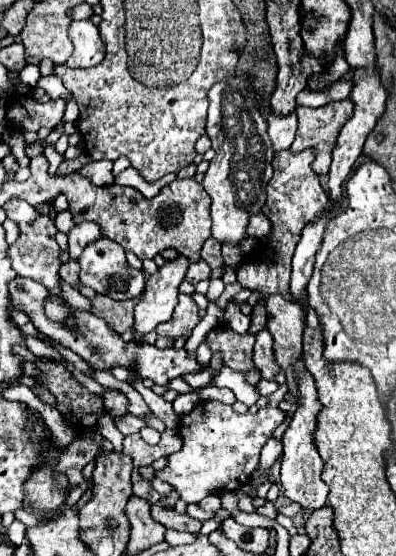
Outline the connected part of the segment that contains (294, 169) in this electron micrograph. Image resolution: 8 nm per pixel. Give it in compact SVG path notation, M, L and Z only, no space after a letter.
M284 150L284 152L278 152L272 162L274 176L272 176L270 184L266 186L268 198L266 198L266 206L262 210L272 222L272 234L270 234L268 242L260 244L260 250L258 250L260 254L256 252L256 254L244 256L244 264L236 270L238 282L242 284L242 288L258 290L262 294L260 302L256 304L256 308L252 312L252 326L250 326L252 334L260 332L266 326L266 310L264 310L264 302L262 302L266 296L282 294L288 300L292 298L290 290L288 290L288 274L290 274L290 262L292 262L294 248L300 240L300 232L328 204L328 194L322 190L318 176L310 168L312 160L314 160L312 150L304 150L298 154Z

